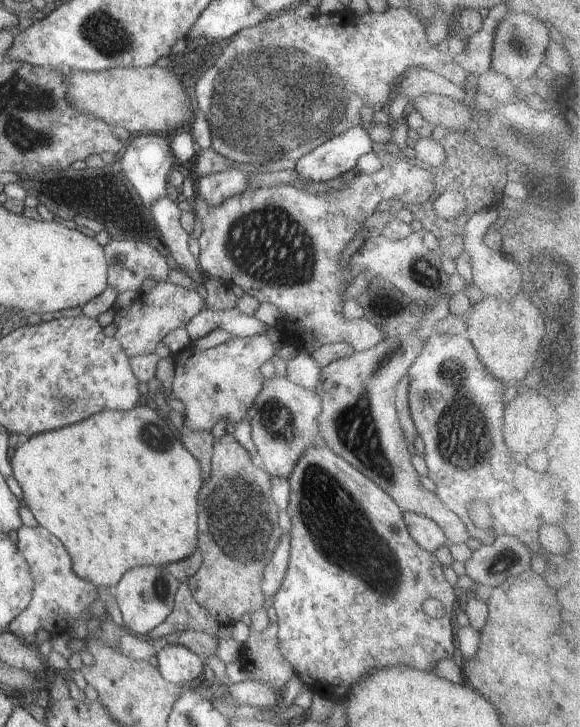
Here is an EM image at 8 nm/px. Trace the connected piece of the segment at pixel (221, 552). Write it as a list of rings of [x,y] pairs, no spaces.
[[[225,433],[214,442],[211,456],[212,470],[208,484],[203,484],[199,492],[199,509],[197,510],[199,526],[199,546],[203,563],[200,570],[191,576],[186,584],[190,587],[197,603],[208,611],[220,625],[234,625],[242,620],[244,614],[260,612],[270,603],[263,591],[263,572],[272,560],[283,530],[278,525],[279,506],[271,495],[271,476],[258,461],[242,448],[232,435]]]

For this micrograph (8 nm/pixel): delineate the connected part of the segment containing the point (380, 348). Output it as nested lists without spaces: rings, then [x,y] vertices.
[[[416,331],[407,335],[394,333],[368,350],[355,351],[352,356],[322,367],[314,390],[322,405],[317,423],[324,444],[384,489],[402,512],[410,511],[435,521],[444,531],[447,544],[466,543],[470,537],[467,526],[436,493],[420,483],[420,475],[412,465],[413,449],[404,437],[394,405],[398,382],[426,342]]]

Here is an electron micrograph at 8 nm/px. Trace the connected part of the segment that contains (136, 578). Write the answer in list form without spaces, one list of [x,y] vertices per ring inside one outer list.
[[[142,565],[127,570],[114,589],[126,629],[134,634],[147,634],[152,627],[162,624],[173,611],[180,583],[166,570],[166,566]]]

